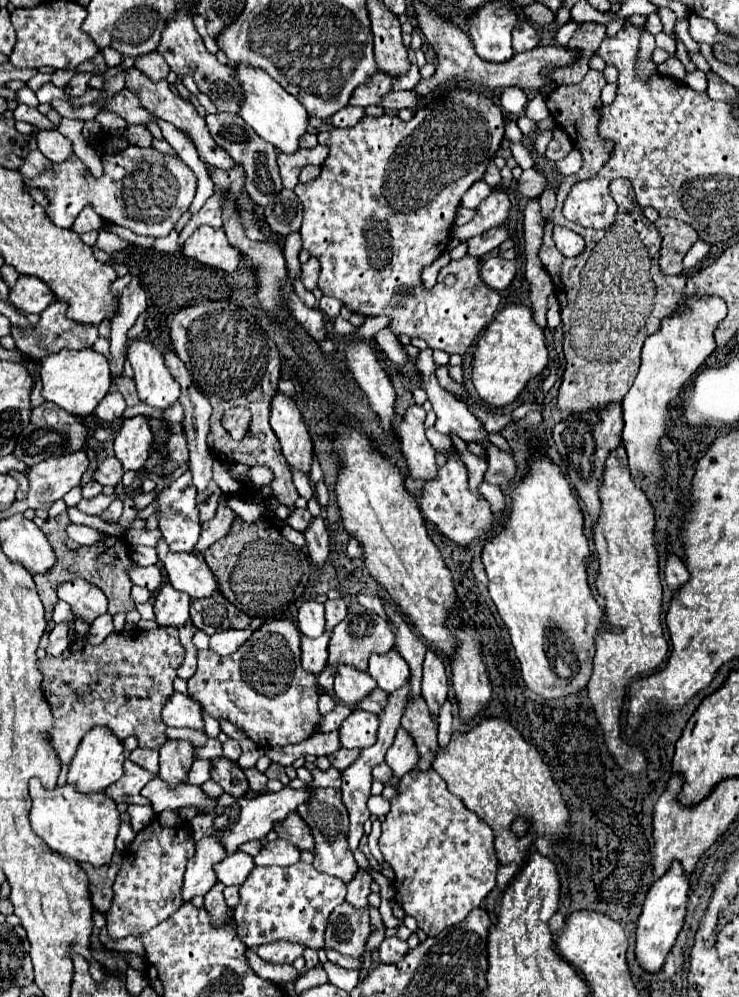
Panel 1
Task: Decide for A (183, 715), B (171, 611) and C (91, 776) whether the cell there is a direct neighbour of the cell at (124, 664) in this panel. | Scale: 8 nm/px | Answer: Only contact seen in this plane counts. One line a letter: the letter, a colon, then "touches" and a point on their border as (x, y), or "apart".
A: touches (163, 708)
B: touches (168, 625)
C: touches (89, 731)

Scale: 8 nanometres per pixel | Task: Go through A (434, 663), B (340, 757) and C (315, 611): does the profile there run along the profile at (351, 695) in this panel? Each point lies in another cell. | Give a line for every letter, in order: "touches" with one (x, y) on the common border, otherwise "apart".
A: apart
B: apart
C: apart

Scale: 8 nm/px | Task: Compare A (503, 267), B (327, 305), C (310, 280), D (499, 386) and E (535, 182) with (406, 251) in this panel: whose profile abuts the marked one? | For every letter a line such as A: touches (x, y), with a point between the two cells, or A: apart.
A: touches (484, 281)
B: touches (334, 298)
C: touches (320, 268)
D: touches (486, 327)
E: apart

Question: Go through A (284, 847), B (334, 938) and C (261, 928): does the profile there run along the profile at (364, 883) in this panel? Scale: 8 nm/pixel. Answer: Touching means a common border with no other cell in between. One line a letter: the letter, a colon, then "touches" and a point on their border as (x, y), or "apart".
A: apart
B: touches (355, 905)
C: touches (346, 891)

